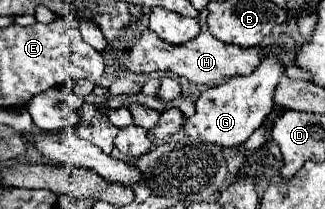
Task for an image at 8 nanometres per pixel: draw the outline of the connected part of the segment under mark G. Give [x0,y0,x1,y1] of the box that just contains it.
[184,55,284,149]

